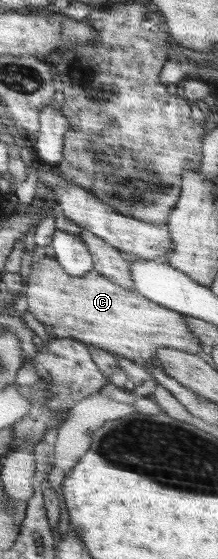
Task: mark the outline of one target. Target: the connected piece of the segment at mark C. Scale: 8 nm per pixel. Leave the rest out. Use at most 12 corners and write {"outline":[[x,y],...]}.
{"outline":[[31,266],[22,294],[51,331],[136,362],[202,356],[184,314],[95,269]]}

